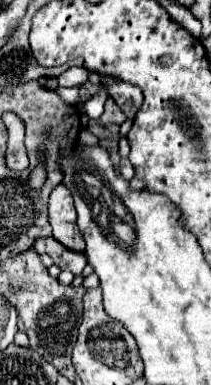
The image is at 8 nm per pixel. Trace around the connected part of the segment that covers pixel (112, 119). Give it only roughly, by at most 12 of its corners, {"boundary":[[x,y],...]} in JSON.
{"boundary":[[108,97],[100,121],[104,125],[124,123],[126,115]]}

